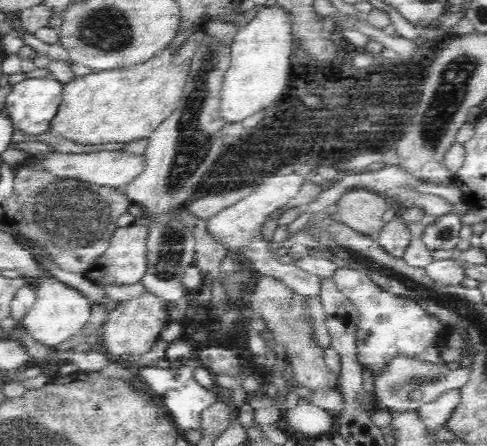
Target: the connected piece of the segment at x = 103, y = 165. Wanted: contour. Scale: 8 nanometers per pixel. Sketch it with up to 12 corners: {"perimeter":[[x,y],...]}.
{"perimeter":[[54,152],[39,168],[122,191],[146,152]]}

